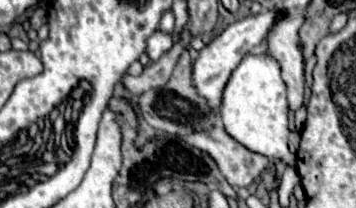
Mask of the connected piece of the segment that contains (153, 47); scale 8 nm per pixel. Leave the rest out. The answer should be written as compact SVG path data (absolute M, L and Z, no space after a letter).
M154 31L148 39L146 39L146 55L150 57L150 61L158 61L164 53L168 53L174 45L174 39L170 33L164 31Z

